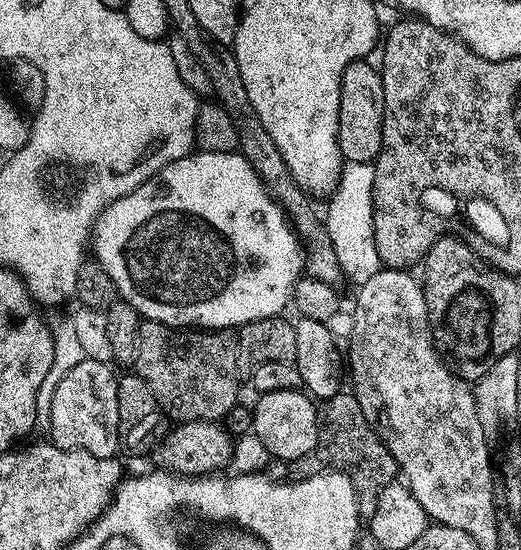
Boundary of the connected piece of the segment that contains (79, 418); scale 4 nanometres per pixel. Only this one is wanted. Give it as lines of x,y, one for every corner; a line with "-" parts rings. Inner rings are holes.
84,358
78,359
78,364
73,364
61,376
61,381
51,388
53,397
49,403
49,411
47,419
49,419
49,436
48,439
52,443
59,445
63,450
83,450
87,454
95,454
95,458
114,458
118,455
117,444
122,443
121,435
119,434
119,390
117,389
117,381
119,379
118,373
112,372
112,367
109,364
104,364
98,360
87,360

